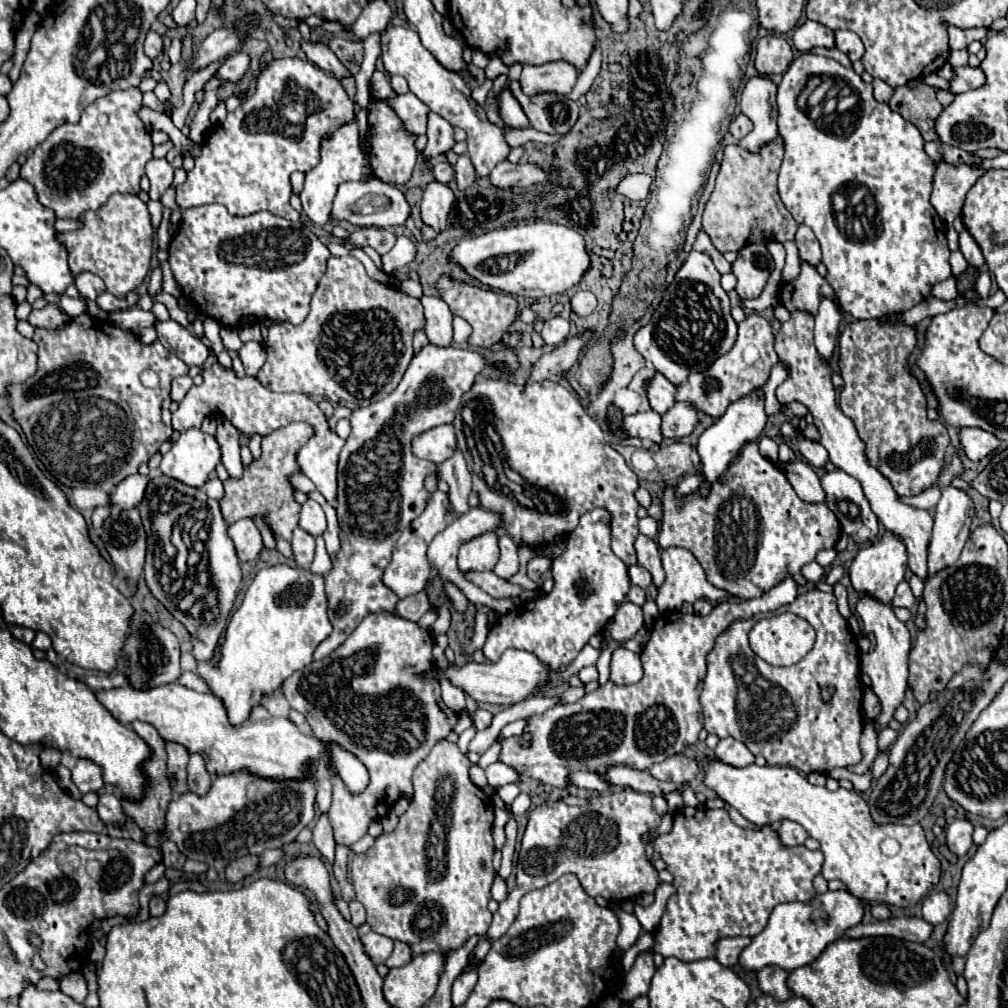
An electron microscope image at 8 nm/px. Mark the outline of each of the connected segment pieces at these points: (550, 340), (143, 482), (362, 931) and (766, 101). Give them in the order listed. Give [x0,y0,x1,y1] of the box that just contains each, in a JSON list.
[[540,315,570,347],[112,475,148,509],[358,923,394,965],[740,75,778,151]]

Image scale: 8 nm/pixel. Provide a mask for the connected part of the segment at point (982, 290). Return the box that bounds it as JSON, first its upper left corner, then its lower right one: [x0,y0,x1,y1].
[976,271,990,299]

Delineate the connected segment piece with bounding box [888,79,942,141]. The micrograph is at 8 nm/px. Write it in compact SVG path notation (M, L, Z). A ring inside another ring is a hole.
M918 79L916 89L896 87L888 105L892 107L892 111L900 113L910 123L916 123L916 129L926 141L936 141L934 121L940 115L942 105L936 101L934 89L924 85L922 79Z

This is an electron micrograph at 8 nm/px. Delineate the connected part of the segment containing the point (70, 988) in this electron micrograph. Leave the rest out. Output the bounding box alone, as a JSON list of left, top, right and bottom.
[60,973,88,1003]

